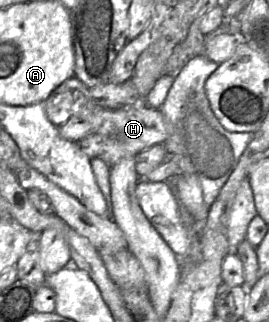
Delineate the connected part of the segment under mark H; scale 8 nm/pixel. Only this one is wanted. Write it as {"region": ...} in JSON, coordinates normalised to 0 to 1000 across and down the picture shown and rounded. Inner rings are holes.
{"region":[[[279,236],[223,261],[164,314],[164,332],[175,366],[208,391],[271,360],[323,373],[346,410],[383,432],[383,469],[368,491],[409,519],[454,491],[506,488],[532,466],[606,447],[621,432],[617,379],[595,339],[561,335],[535,307],[439,339],[387,335],[346,314],[331,270]]]}

